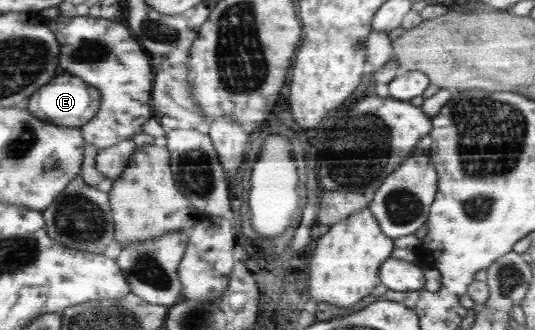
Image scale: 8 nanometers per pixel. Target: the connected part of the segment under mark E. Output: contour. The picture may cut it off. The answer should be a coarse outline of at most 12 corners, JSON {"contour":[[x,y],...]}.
{"contour":[[60,72],[27,103],[46,123],[80,129],[98,88]]}

